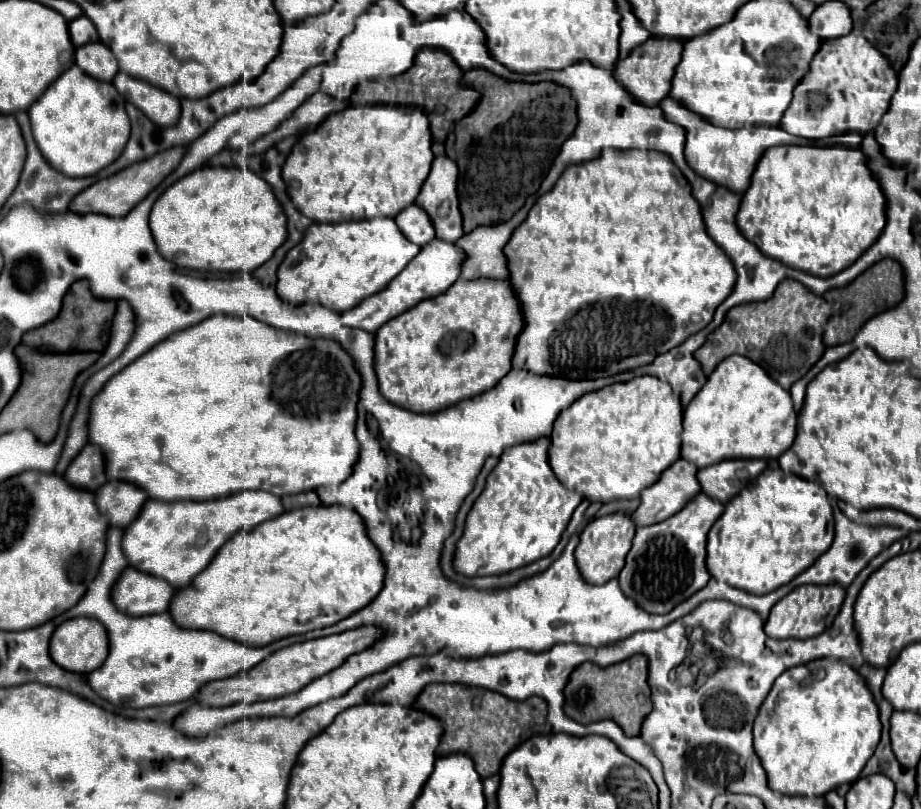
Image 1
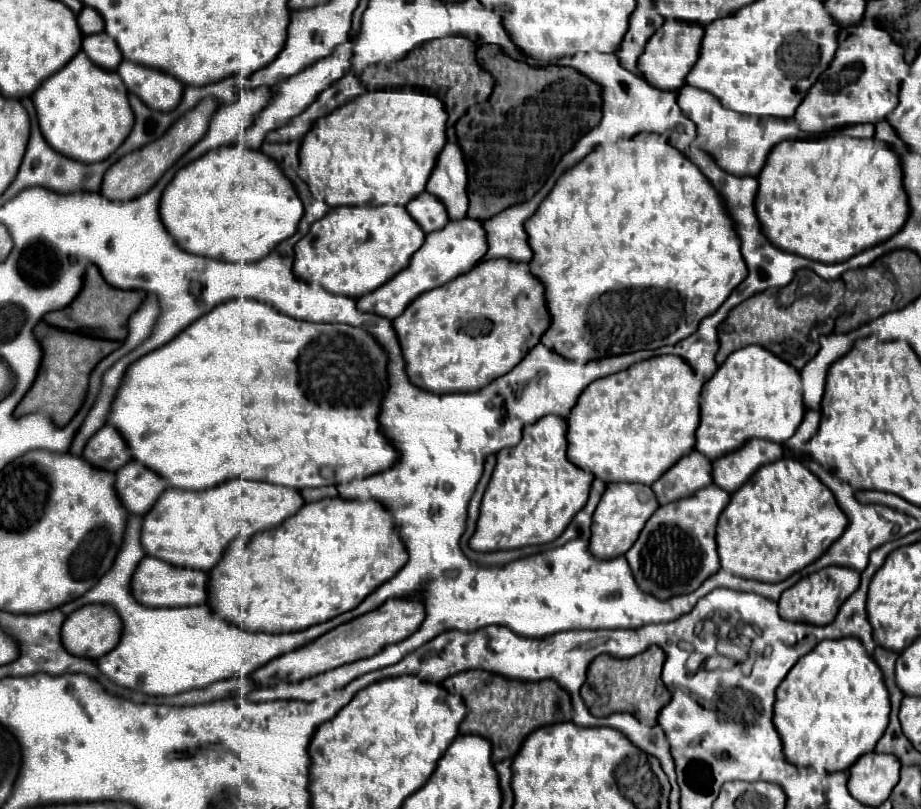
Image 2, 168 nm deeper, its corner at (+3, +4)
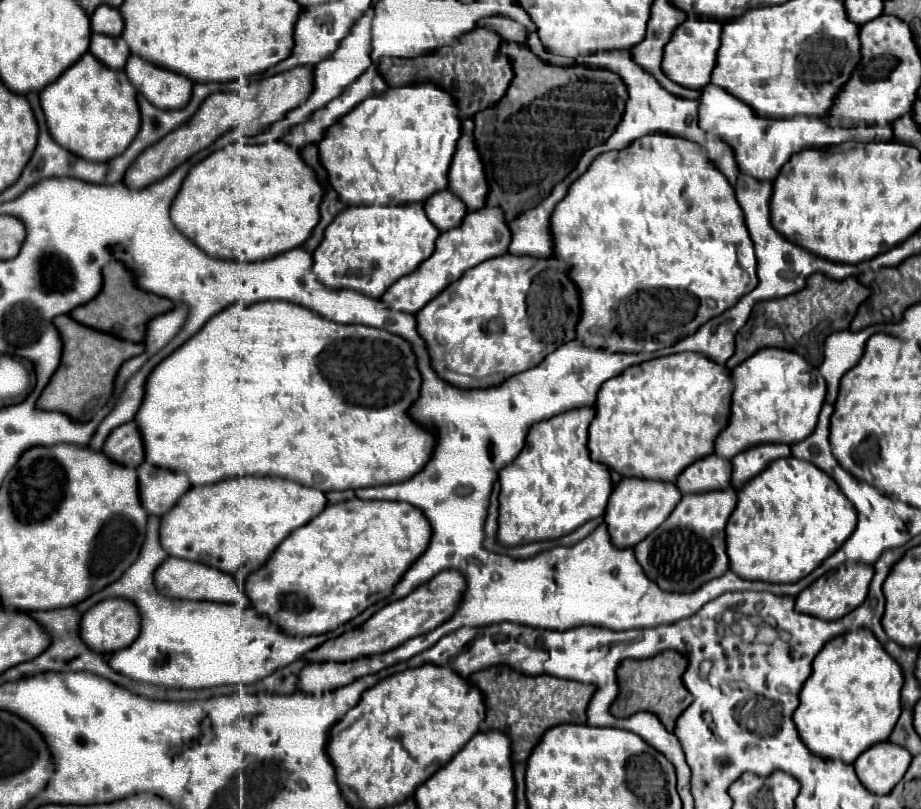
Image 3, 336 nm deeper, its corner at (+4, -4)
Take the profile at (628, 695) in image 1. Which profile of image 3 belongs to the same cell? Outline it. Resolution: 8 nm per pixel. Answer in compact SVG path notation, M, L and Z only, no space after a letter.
M662 651L650 659L624 659L616 667L616 677L620 685L620 717L630 717L638 711L654 713L666 731L674 729L676 717L690 705L692 697L682 685L682 673L688 661L676 651Z

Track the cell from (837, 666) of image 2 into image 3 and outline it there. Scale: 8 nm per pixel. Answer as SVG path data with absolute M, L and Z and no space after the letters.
M860 629L828 641L812 663L812 673L800 689L800 703L792 715L802 743L818 757L840 759L848 765L854 763L860 753L890 737L900 713L902 683L904 677L898 669L898 663L882 649L878 639L870 631Z

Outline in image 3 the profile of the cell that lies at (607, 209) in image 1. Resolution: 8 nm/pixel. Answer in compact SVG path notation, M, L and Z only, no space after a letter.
M646 135L634 141L626 149L598 155L588 167L588 171L570 185L566 197L554 207L550 215L550 235L552 235L552 257L566 263L568 277L576 285L580 297L576 341L594 349L604 349L614 353L644 353L644 351L658 351L664 347L672 347L680 339L694 335L702 323L734 307L742 295L746 295L758 285L754 247L744 223L744 213L734 197L732 187L728 185L726 177L712 167L710 159L698 145L672 135Z

